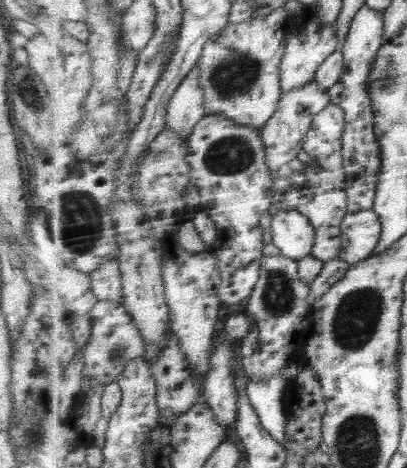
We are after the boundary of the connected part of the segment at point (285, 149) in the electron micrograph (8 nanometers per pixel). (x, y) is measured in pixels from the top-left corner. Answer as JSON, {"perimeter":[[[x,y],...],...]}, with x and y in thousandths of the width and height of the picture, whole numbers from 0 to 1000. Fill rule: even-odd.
{"perimeter":[[[776,169],[749,186],[698,197],[678,246],[641,276],[658,318],[658,346],[668,357],[676,387],[690,378],[690,368],[700,368],[708,348],[730,338],[749,335],[744,318],[757,284],[769,276],[769,261],[776,256],[776,248],[784,248],[813,222],[816,201],[803,190],[791,188]]]}

